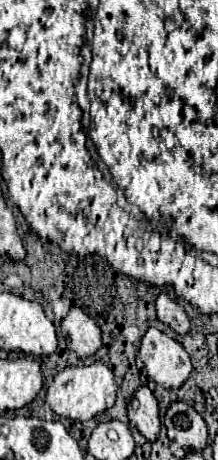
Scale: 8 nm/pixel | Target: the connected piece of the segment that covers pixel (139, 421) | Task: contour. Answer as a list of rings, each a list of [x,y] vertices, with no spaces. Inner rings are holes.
[[[142,385],[128,403],[128,419],[148,441],[156,441],[160,431],[160,417],[158,417],[158,401],[152,391]]]

